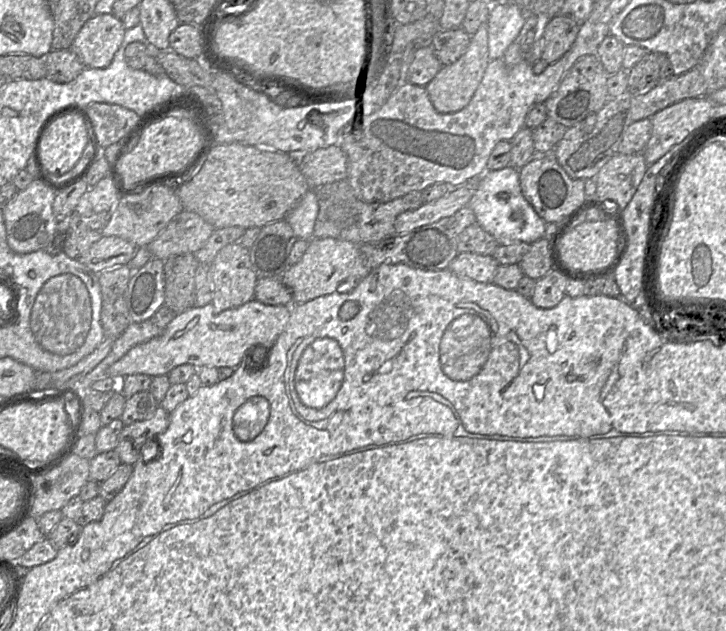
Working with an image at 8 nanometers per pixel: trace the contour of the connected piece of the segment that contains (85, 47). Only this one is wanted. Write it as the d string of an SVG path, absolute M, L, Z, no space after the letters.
M94 15L84 24L71 49L85 67L106 68L120 48L125 31L122 20L115 15Z

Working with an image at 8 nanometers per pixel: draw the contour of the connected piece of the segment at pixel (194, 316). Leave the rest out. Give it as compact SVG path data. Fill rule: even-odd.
M255 299L222 312L216 312L211 303L203 307L192 307L177 314L160 336L131 348L108 368L107 376L118 380L134 374L148 375L152 378L168 376L174 368L184 364L193 365L197 369L237 368L246 364L246 356L249 353L251 355L261 350L269 353L285 329L289 317L290 306L270 306Z

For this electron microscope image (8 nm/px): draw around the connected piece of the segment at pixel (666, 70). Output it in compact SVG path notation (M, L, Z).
M647 52L628 73L628 93L644 94L672 74L672 65L667 55Z

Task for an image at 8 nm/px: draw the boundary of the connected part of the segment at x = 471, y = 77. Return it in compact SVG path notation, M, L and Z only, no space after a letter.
M487 23L481 24L476 33L470 36L470 43L454 63L442 65L434 78L426 85L431 102L440 113L455 113L471 101L490 62L488 53Z

